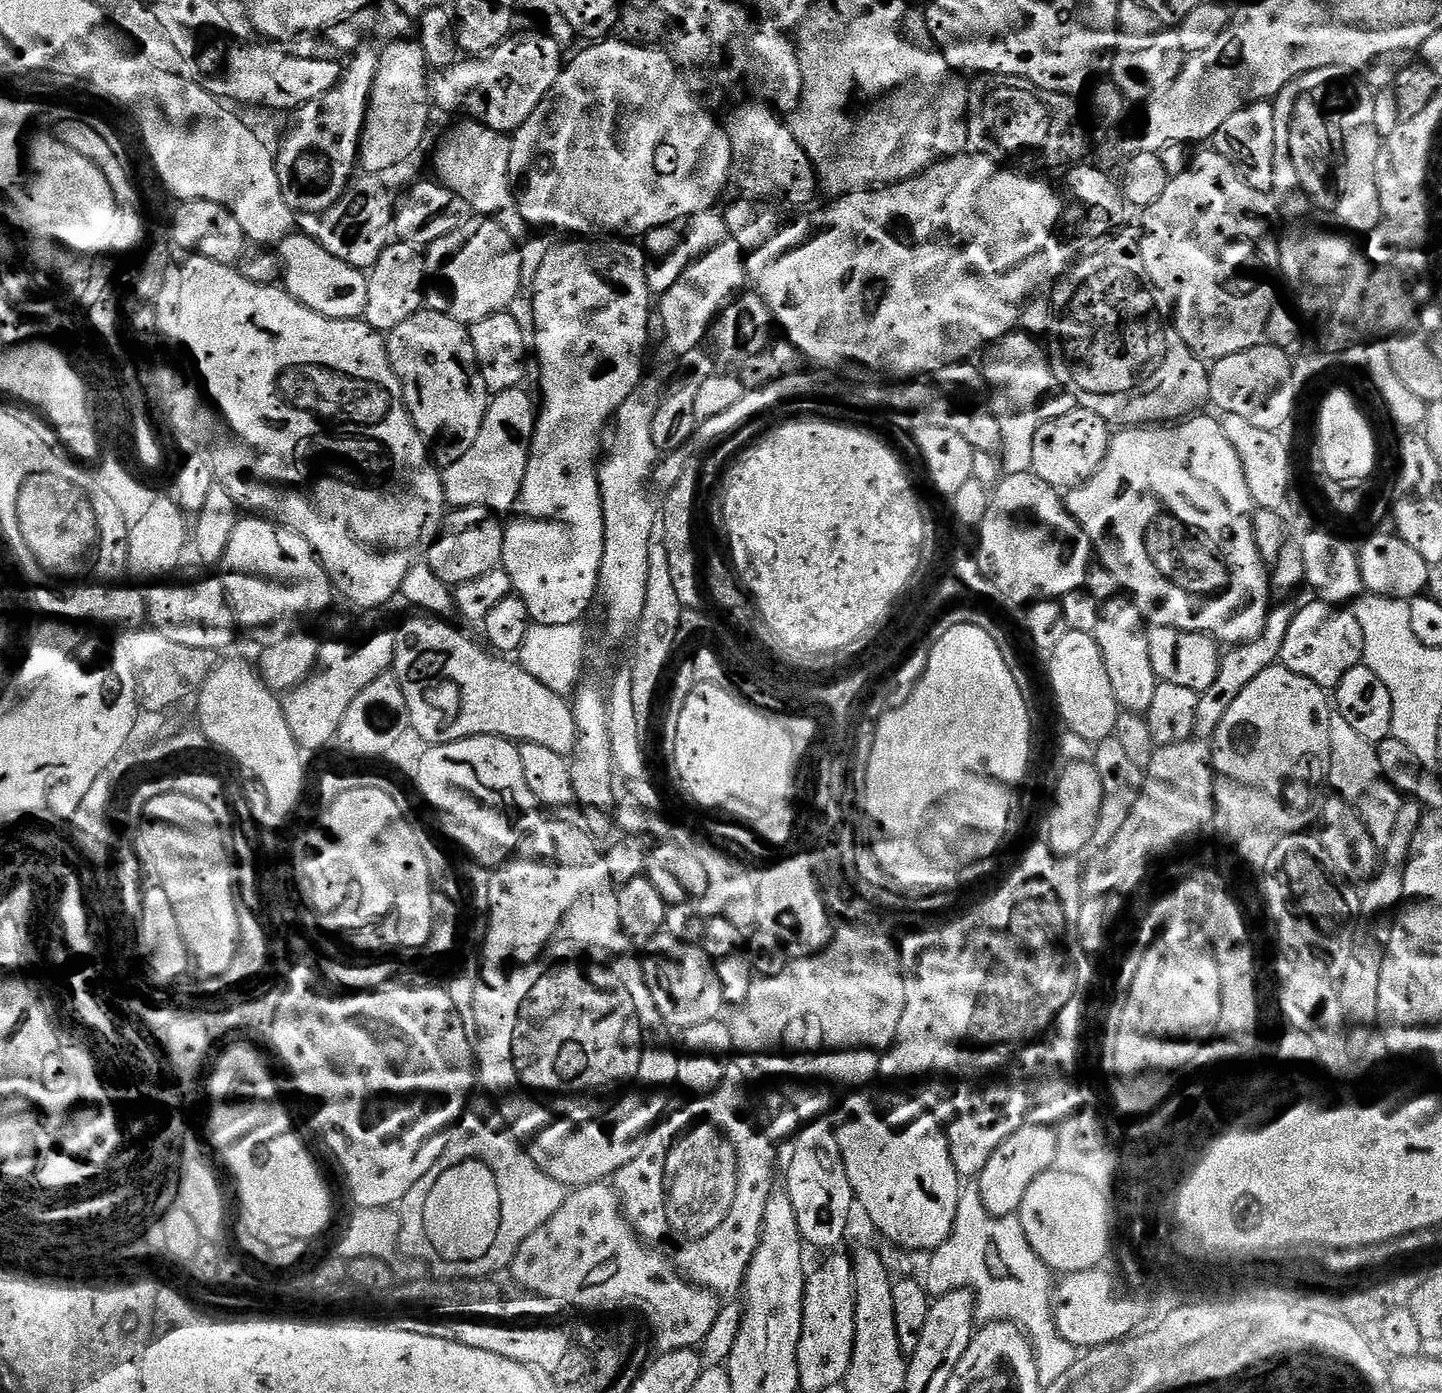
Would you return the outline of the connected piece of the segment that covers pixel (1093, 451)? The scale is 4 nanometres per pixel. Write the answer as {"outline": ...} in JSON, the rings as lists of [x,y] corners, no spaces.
{"outline":[[[1077,407],[1062,418],[1045,420],[1034,434],[1034,462],[1031,471],[1057,490],[1071,490],[1085,484],[1102,466],[1114,432],[1107,420],[1090,410]]]}

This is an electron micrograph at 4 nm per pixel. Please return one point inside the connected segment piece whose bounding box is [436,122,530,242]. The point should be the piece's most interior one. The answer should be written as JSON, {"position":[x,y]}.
{"position":[474,161]}

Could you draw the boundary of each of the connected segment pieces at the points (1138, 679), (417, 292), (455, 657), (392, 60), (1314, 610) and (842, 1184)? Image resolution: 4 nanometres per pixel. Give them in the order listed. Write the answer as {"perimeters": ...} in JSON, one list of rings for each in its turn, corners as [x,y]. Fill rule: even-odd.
{"perimeters":[[[[1115,598],[1104,602],[1100,609],[1098,630],[1094,635],[1106,662],[1106,674],[1110,674],[1110,686],[1114,686],[1114,698],[1121,709],[1147,714],[1158,681],[1154,666],[1150,664],[1148,628],[1138,606],[1128,598]]],[[[389,243],[368,276],[368,305],[362,319],[376,332],[387,334],[425,307],[424,279],[430,276],[426,256],[415,244]]],[[[416,614],[396,634],[394,675],[400,681],[410,706],[411,731],[417,732],[425,745],[449,744],[471,736],[501,736],[504,740],[538,742],[558,754],[571,757],[576,751],[576,723],[571,703],[534,678],[520,663],[493,654],[487,647],[479,648],[464,632],[459,632],[447,619],[431,614]]],[[[393,39],[383,45],[380,71],[373,82],[371,100],[360,138],[359,163],[368,174],[388,174],[420,148],[432,116],[430,65],[423,46],[415,39]]],[[[1313,599],[1313,604],[1308,604],[1304,609],[1297,611],[1290,622],[1290,630],[1286,630],[1286,642],[1282,642],[1279,663],[1283,664],[1286,670],[1294,670],[1302,678],[1310,678],[1325,690],[1335,690],[1338,682],[1342,682],[1342,677],[1349,670],[1354,670],[1354,666],[1362,663],[1364,658],[1364,635],[1362,626],[1358,626],[1358,618],[1355,611],[1344,606],[1335,604],[1325,604],[1323,600]]],[[[817,1118],[801,1127],[790,1147],[792,1157],[788,1160],[785,1187],[805,1245],[839,1249],[848,1232],[848,1223],[852,1220],[854,1197],[850,1178],[846,1174],[846,1162],[842,1158],[842,1146],[838,1146],[836,1128],[828,1118]]]]}

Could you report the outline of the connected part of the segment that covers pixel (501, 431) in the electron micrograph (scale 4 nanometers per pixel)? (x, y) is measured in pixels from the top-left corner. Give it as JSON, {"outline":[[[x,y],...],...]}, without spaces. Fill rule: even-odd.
{"outline":[[[527,387],[511,388],[495,393],[489,399],[486,418],[482,422],[482,430],[478,430],[478,438],[474,446],[458,458],[458,462],[447,465],[443,469],[444,496],[453,509],[487,508],[493,513],[511,513],[516,507],[516,499],[522,490],[522,482],[526,478],[526,466],[532,449],[532,435],[536,429],[537,401],[527,392]]]}

